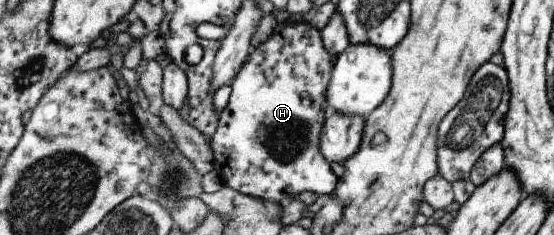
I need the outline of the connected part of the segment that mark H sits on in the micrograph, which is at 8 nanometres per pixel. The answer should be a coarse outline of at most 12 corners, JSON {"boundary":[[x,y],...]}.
{"boundary":[[276,24],[210,139],[223,185],[334,191],[318,147],[336,55]]}

